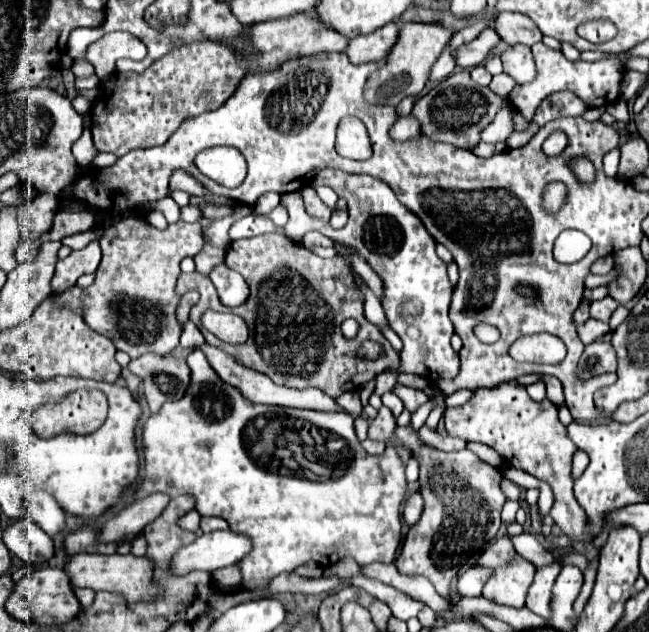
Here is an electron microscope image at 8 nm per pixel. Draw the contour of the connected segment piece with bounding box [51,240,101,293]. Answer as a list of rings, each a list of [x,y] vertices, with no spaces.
[[[97,240],[91,242],[81,251],[71,251],[71,255],[63,261],[57,261],[57,271],[53,277],[53,291],[61,293],[71,289],[77,279],[85,273],[95,273],[101,263],[101,248]]]

